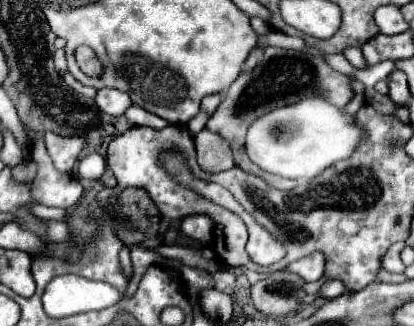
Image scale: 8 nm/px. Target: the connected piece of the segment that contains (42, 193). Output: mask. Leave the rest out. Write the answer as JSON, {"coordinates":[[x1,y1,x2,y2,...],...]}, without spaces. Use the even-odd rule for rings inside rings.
{"coordinates":[[42,140,32,142,32,158,38,164,38,174,32,182,32,198,44,206,58,206,58,208,72,208,80,196,82,186,74,174,60,174,44,148]]}

